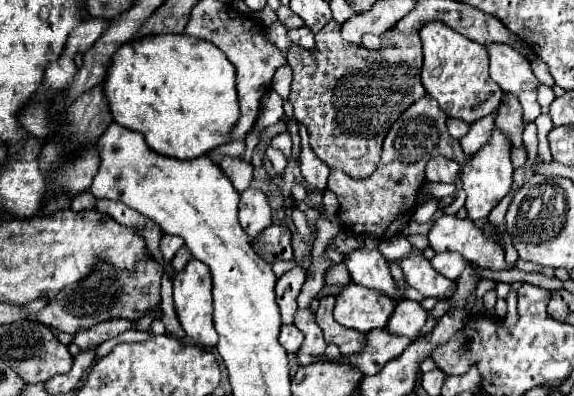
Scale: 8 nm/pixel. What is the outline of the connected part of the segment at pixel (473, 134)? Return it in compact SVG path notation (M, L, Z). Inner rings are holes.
M496 113L476 121L476 125L470 125L468 135L460 139L460 145L462 145L462 151L464 151L466 157L474 155L484 143L488 143L488 139L490 139L490 135L492 135L492 131L496 127L494 125L494 117L496 117Z

